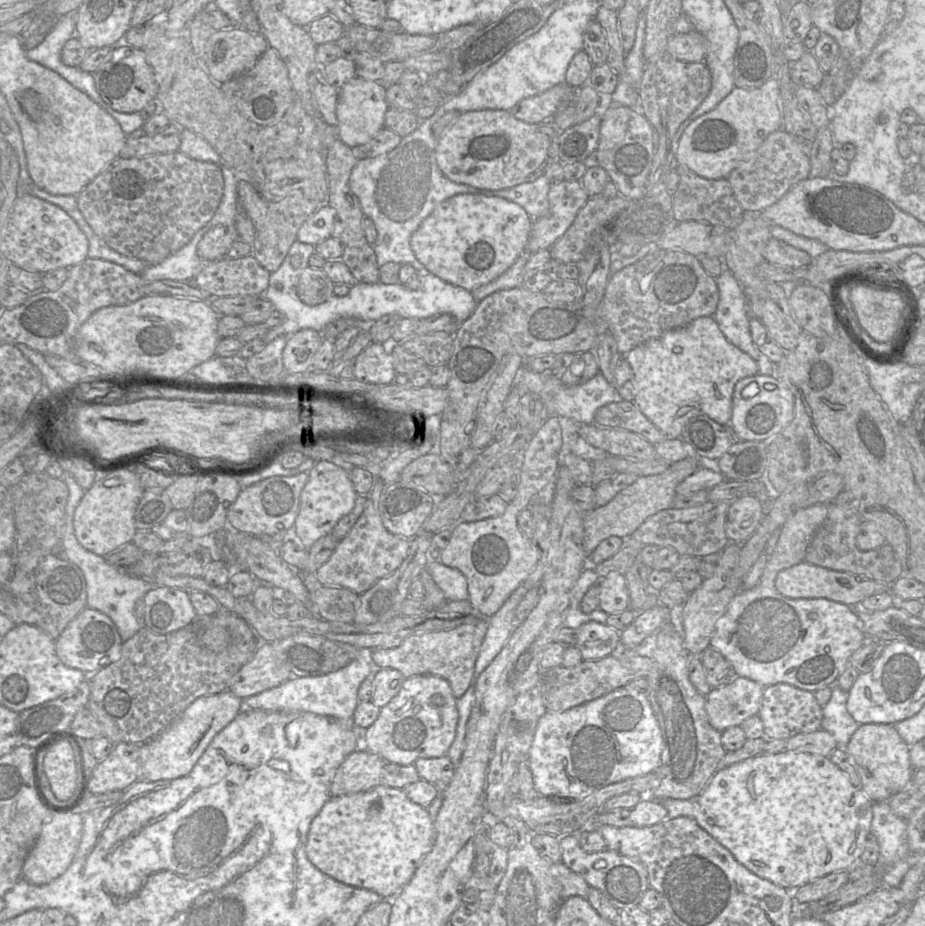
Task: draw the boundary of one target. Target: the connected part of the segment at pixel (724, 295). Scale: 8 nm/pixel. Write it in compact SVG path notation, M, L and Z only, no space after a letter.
M724 269L715 278L719 301L713 318L726 339L750 355L758 364L759 374L771 376L773 362L764 355L752 340L749 325L749 304L734 274Z

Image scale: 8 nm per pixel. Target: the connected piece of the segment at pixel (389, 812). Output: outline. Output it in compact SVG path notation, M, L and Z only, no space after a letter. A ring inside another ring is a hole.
M378 785L367 791L330 797L311 822L305 852L309 861L324 874L392 900L430 852L434 839L434 822L424 807L411 801L403 789Z

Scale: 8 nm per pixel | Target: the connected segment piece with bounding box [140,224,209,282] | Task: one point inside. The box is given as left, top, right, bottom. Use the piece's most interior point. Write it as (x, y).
(184, 265)

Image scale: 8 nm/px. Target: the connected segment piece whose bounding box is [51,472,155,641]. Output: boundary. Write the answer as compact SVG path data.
M64 472L64 475L61 476L61 481L67 486L69 495L64 515L62 546L53 548L51 554L57 557L63 548L66 558L76 564L84 575L87 607L96 609L110 617L115 623L122 640L126 641L143 627L134 614L134 605L139 598L143 598L148 591L155 588L154 583L151 583L146 578L128 575L123 568L116 568L108 564L103 556L85 549L78 542L74 534L73 514L84 496L85 490L76 483L68 472Z

